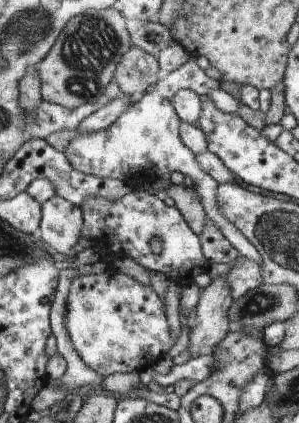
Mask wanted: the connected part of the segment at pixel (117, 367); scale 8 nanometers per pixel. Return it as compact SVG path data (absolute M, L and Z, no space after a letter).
M112 266L104 273L79 275L70 285L65 309L65 328L73 348L85 365L103 378L153 366L173 347L163 301L157 293Z

